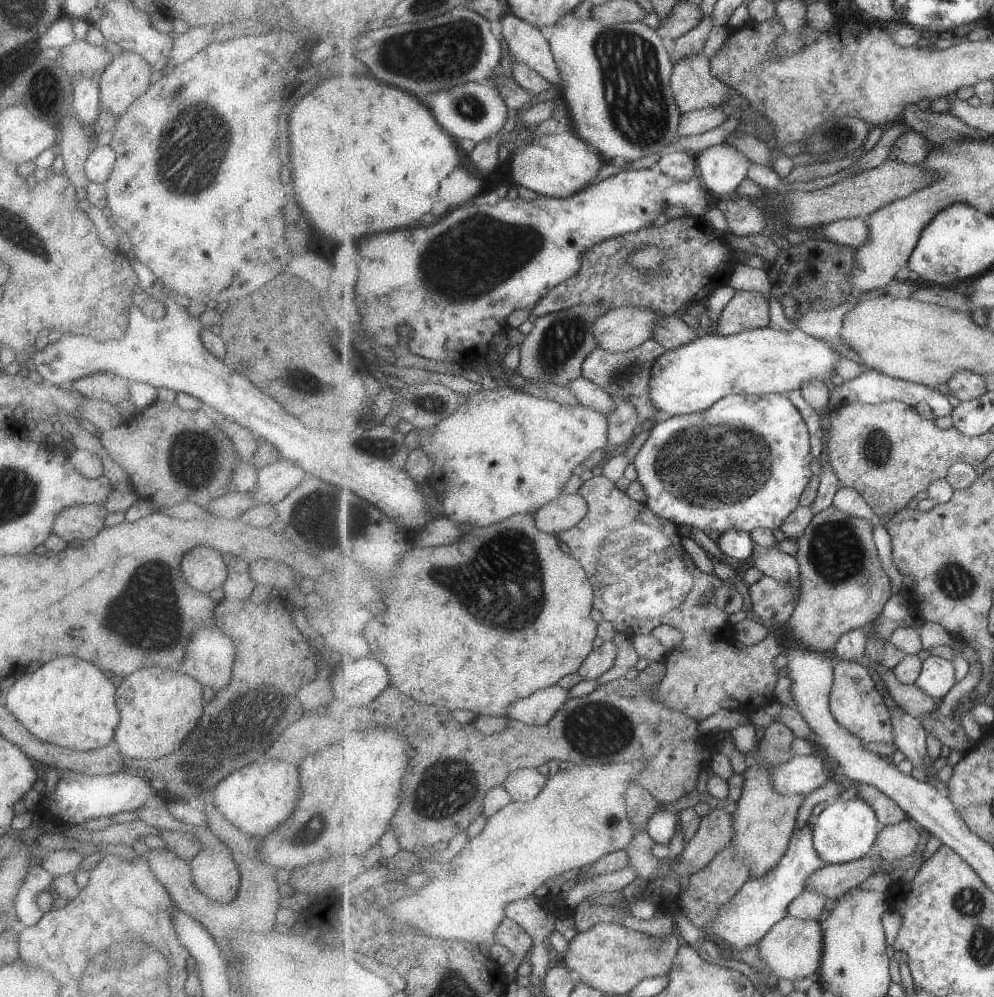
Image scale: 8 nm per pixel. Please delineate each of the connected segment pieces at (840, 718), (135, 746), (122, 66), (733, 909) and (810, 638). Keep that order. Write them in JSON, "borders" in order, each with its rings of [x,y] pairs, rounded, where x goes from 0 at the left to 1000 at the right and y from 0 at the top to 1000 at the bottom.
{"borders":[[[[842,663],[839,676],[839,687],[835,696],[836,716],[840,722],[869,744],[900,745],[898,722],[896,716],[886,708],[874,703],[874,694],[878,694],[878,680],[871,668],[860,663]]],[[[142,670],[122,682],[116,692],[120,728],[114,738],[115,748],[123,760],[156,762],[178,754],[190,732],[198,726],[204,712],[203,688],[190,677],[168,670]]],[[[124,50],[100,74],[100,109],[110,110],[110,114],[119,119],[155,79],[149,62],[132,50]]],[[[812,823],[806,830],[801,831],[786,865],[782,865],[782,869],[774,877],[760,883],[755,882],[745,895],[737,901],[737,905],[725,911],[725,917],[721,919],[717,929],[707,932],[708,941],[725,944],[724,948],[727,947],[728,951],[731,951],[732,958],[741,961],[745,953],[764,947],[780,927],[794,918],[794,907],[811,894],[814,881],[831,869],[832,865],[826,861],[820,851],[819,829],[815,823]]],[[[838,507],[821,516],[810,531],[810,536],[801,542],[803,545],[801,559],[805,566],[808,588],[806,602],[793,623],[796,644],[800,648],[837,655],[841,650],[841,644],[844,644],[849,636],[872,628],[874,624],[882,622],[888,616],[890,606],[899,596],[896,596],[896,580],[890,574],[890,568],[882,554],[878,529],[874,522],[856,518]]]]}

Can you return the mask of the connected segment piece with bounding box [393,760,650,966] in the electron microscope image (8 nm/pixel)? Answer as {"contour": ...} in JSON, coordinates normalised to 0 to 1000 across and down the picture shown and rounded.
{"contour":[[[617,764],[601,767],[577,767],[562,772],[552,779],[544,796],[534,804],[516,802],[494,817],[485,834],[472,843],[472,847],[458,859],[456,875],[448,883],[436,879],[432,887],[422,891],[415,899],[407,896],[407,901],[395,907],[397,921],[395,929],[418,929],[420,935],[426,935],[436,941],[447,943],[475,944],[492,949],[493,955],[504,969],[516,963],[516,955],[505,947],[500,947],[498,937],[504,926],[509,922],[508,913],[514,905],[536,897],[548,884],[562,879],[576,871],[597,868],[609,858],[629,852],[637,843],[637,825],[632,817],[632,801],[629,800],[633,786],[637,786],[642,777],[652,770],[653,764]]]}

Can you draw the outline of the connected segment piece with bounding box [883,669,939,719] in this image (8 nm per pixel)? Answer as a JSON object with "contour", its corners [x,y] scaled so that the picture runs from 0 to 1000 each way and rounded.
{"contour":[[[896,671],[897,676],[888,680],[888,687],[892,688],[894,696],[903,704],[903,708],[909,713],[913,713],[916,718],[929,720],[942,712],[945,703],[927,692],[926,688],[909,687],[902,682],[900,674]]]}

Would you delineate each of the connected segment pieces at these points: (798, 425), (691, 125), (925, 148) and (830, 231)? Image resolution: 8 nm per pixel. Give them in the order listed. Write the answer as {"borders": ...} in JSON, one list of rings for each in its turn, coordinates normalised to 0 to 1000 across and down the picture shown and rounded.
{"borders":[[[[789,394],[729,397],[729,399],[726,399],[707,413],[679,416],[669,423],[658,426],[656,431],[656,437],[653,437],[653,441],[649,443],[637,461],[641,480],[651,495],[649,506],[653,508],[653,512],[657,512],[661,518],[674,522],[682,528],[687,526],[689,528],[697,528],[697,530],[703,530],[703,532],[707,532],[711,536],[715,532],[721,532],[721,534],[727,536],[731,532],[737,531],[756,534],[766,529],[785,530],[790,521],[805,507],[806,496],[813,490],[814,485],[818,481],[819,473],[816,472],[816,467],[821,461],[816,456],[814,431],[812,431],[812,425],[808,421],[806,413],[800,409],[800,405]]],[[[727,104],[723,108],[721,106],[712,106],[695,113],[688,113],[684,124],[683,136],[699,136],[721,128],[723,124],[727,124],[731,120],[729,106],[731,104]]],[[[915,128],[905,137],[895,158],[913,165],[926,164],[933,160],[935,151],[938,149],[937,144],[938,142],[930,134]]],[[[866,219],[844,220],[826,227],[829,240],[854,247],[862,252],[874,241],[874,228]]]]}

